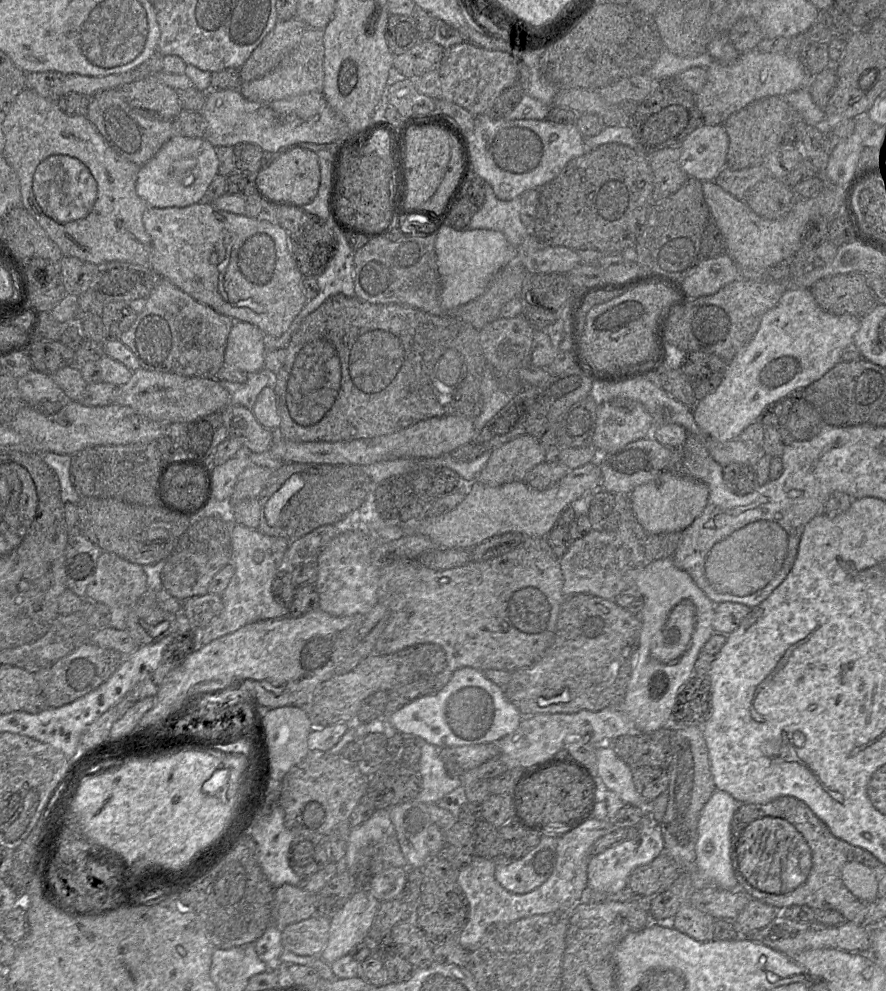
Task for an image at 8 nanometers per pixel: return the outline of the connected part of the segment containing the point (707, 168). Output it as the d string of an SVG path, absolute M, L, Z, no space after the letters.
M705 124L693 130L681 144L680 166L688 177L714 181L727 166L729 137L723 124Z

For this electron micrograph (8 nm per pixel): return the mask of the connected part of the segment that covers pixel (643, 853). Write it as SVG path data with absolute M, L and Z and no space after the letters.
M659 824L644 829L639 835L618 842L603 852L591 856L587 864L587 886L602 894L614 894L627 888L631 872L642 865L650 863L664 851L664 841Z

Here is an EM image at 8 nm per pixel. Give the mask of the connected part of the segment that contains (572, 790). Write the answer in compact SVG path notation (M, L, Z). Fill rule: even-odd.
M557 762L525 777L516 790L514 803L516 814L533 824L575 819L591 804L593 798L594 788L588 776L575 765Z

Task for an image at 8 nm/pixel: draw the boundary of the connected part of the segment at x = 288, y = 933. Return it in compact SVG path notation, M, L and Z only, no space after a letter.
M317 915L288 925L282 930L285 951L298 956L319 956L325 949L330 930L330 918Z

